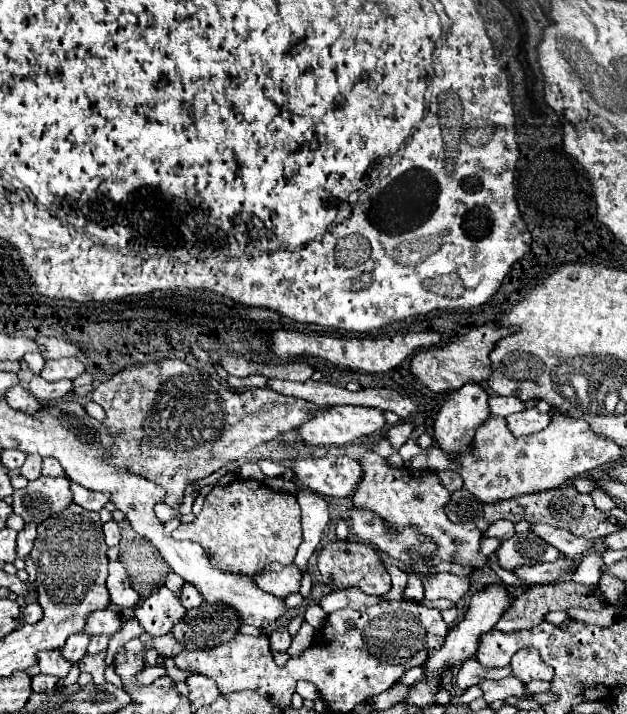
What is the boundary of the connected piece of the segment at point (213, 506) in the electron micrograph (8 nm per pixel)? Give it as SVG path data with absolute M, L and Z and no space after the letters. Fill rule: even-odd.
M236 479L224 487L214 487L204 501L202 513L196 517L194 523L182 523L172 531L172 537L176 539L190 539L198 543L202 549L208 551L210 563L214 567L220 567L222 571L228 571L226 567L238 567L240 577L252 579L252 575L260 575L266 565L272 561L290 561L294 559L294 551L302 543L302 529L300 529L300 505L294 495L290 493L278 493L264 485L262 481L246 481Z

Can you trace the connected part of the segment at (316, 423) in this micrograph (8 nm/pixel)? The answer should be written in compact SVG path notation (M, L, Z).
M336 405L298 427L300 439L310 445L348 445L386 427L386 411L376 407Z

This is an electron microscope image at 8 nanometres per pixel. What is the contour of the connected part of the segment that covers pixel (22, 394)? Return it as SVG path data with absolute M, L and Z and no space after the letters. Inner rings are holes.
M20 385L12 387L12 391L8 391L6 395L6 401L14 407L14 409L22 409L26 413L34 413L42 407L42 403L38 403L28 391L24 391Z

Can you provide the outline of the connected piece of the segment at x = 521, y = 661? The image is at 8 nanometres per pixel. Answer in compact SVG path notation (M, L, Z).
M528 647L528 649L520 649L512 661L510 661L510 669L512 669L512 675L518 677L522 683L530 683L534 679L540 679L540 681L552 681L554 677L554 671L552 667L548 667L536 649Z

